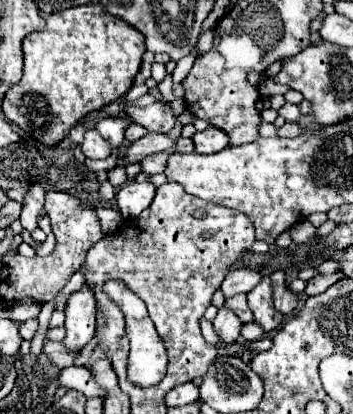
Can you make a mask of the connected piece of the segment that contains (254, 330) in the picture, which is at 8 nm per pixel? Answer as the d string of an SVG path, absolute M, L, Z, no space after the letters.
M251 322L251 324L245 324L245 326L243 326L241 336L243 336L247 342L253 342L253 340L261 340L265 334L263 334L263 330L261 330L259 324Z

